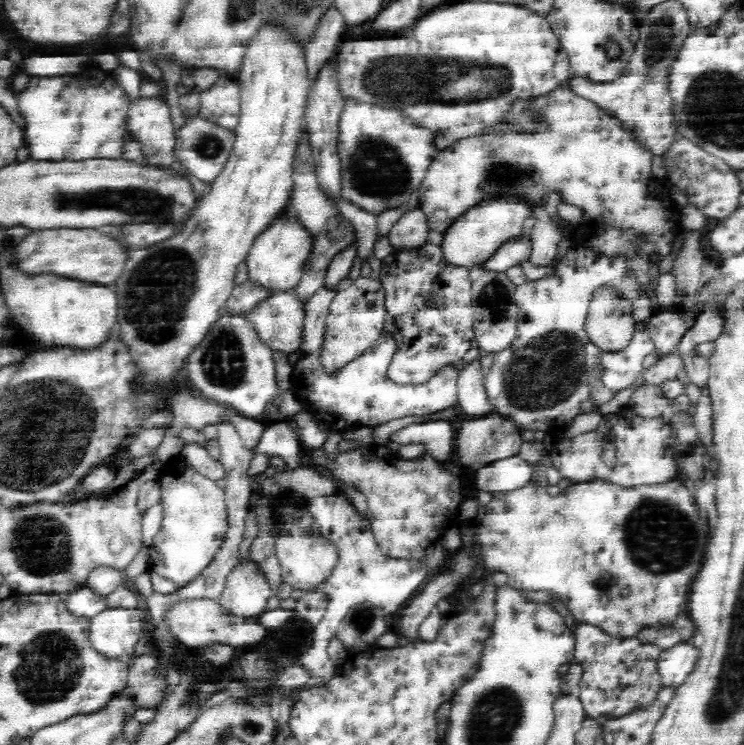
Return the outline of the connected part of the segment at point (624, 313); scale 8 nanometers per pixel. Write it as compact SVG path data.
M611 286L595 290L584 322L590 341L605 353L627 352L630 349L634 328L636 327L633 322L632 311L632 303L621 298L617 290Z

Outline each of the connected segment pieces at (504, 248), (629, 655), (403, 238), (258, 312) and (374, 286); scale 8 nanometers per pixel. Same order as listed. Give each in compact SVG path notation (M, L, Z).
M518 237L507 240L498 246L484 262L479 265L480 271L506 273L511 266L516 266L524 260L528 260L530 254L529 237Z
M577 623L575 641L575 662L583 668L579 699L587 716L598 718L606 714L621 717L638 706L648 706L663 687L657 671L657 662L663 650L655 643L606 634L598 626L588 623Z
M421 204L400 214L390 229L388 237L393 248L398 251L410 250L424 244L428 238L428 229Z
M292 290L274 294L244 314L252 331L273 352L292 353L301 347L305 312Z
M361 277L351 281L342 289L330 306L330 314L326 318L326 334L322 344L322 358L328 369L342 366L344 362L358 358L374 342L377 342L385 330L386 288L382 280Z

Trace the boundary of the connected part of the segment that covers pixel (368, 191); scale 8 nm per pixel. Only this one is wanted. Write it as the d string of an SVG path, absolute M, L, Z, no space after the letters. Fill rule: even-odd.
M353 102L343 106L337 147L343 170L342 198L375 215L408 203L411 192L420 186L428 166L439 155L434 148L434 138L430 138L430 130L418 130L396 109L386 110L367 102Z

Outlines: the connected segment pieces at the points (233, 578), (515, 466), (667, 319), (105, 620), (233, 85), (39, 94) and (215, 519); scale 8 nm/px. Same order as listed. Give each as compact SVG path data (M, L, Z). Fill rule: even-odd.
M237 566L225 578L225 584L216 596L218 609L228 617L256 620L266 612L266 602L273 596L262 571L257 566Z
M518 455L503 458L484 466L475 476L478 490L507 493L520 490L532 481L532 465Z
M662 309L662 314L656 314L649 320L647 331L653 341L654 352L660 356L659 359L676 353L676 346L690 325L690 322L684 321L682 314L666 312L666 309Z
M142 608L106 609L88 619L87 640L94 652L112 661L129 662L142 634Z
M220 78L210 88L200 93L199 115L232 131L239 120L241 94L239 85L232 78L230 80Z
M84 68L78 74L34 76L28 87L17 94L17 99L18 116L23 124L23 142L32 160L62 162L100 158L129 163L142 159L138 143L128 140L126 133L124 116L130 106L130 98L115 81L113 73Z
M180 454L161 464L156 481L160 485L158 503L162 506L162 521L152 544L147 546L147 571L183 587L213 562L225 544L229 532L225 489L218 487L214 479L206 478Z

